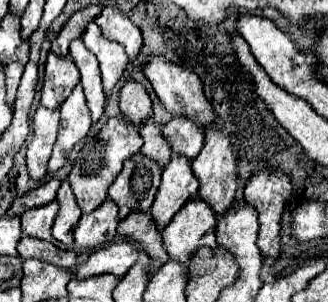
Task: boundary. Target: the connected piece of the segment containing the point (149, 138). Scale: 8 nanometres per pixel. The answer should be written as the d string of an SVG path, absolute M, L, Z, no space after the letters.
M147 121L145 125L139 127L139 135L143 137L143 147L141 153L147 157L155 157L161 165L167 163L167 157L171 157L171 145L161 133L161 125Z

